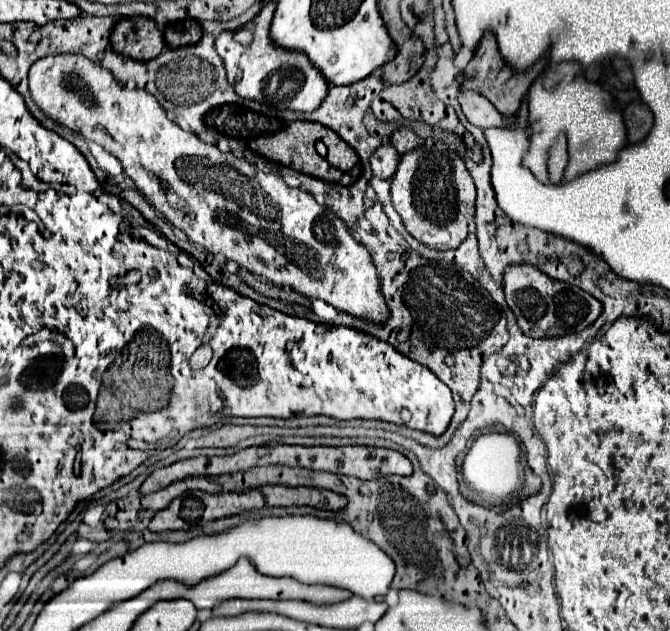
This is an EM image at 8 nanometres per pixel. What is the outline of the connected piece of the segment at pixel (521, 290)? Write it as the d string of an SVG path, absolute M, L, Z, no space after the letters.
M508 265L504 271L504 295L508 307L514 311L520 329L530 337L558 337L586 329L602 313L598 303L584 289L556 281L534 265Z

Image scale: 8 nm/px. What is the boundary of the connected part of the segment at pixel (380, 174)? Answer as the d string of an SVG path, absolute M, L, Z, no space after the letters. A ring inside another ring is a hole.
M382 143L370 157L370 165L372 165L372 173L378 179L390 179L396 173L400 155L396 153L396 149L390 143Z

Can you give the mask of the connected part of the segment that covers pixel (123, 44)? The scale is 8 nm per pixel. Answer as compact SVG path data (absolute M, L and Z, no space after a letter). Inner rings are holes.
M122 17L112 33L116 37L110 37L114 51L130 59L150 61L158 57L164 47L162 31L148 17Z

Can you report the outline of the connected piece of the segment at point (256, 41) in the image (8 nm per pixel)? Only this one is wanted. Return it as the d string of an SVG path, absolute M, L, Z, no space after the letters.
M270 1L264 9L248 23L252 27L252 43L242 45L234 39L232 31L224 31L216 37L216 51L222 57L228 73L228 83L240 97L290 111L314 111L328 93L328 83L318 69L312 67L308 57L300 51L286 51L270 41L270 21L276 3Z

